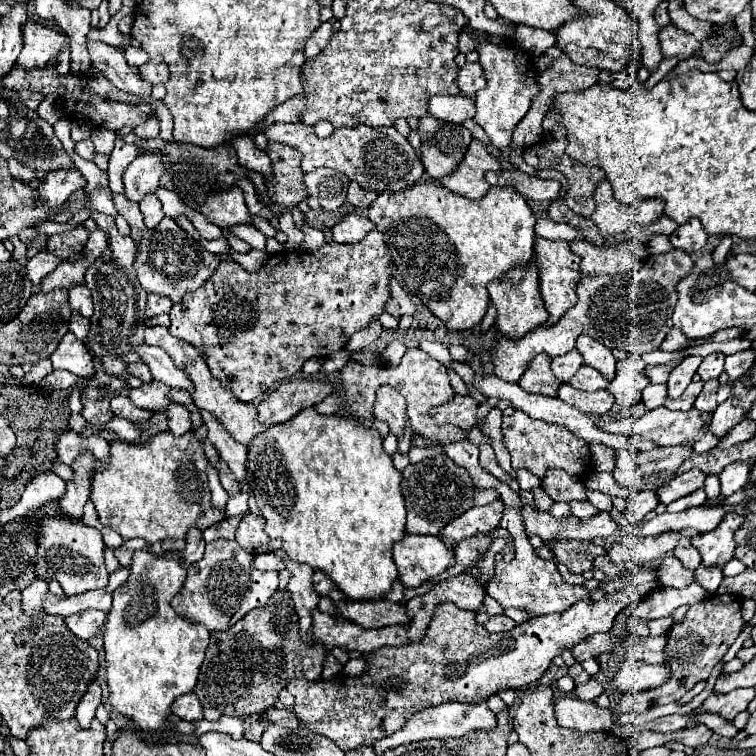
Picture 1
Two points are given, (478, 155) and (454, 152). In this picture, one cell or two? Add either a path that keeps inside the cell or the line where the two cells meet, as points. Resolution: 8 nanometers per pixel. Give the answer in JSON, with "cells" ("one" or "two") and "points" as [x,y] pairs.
{"cells":"two","points":[[440,182],[441,179],[454,174],[461,166],[472,138]]}

